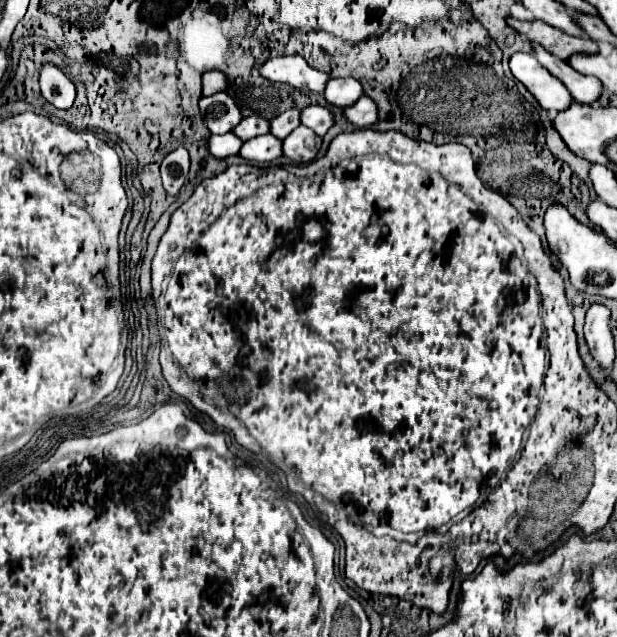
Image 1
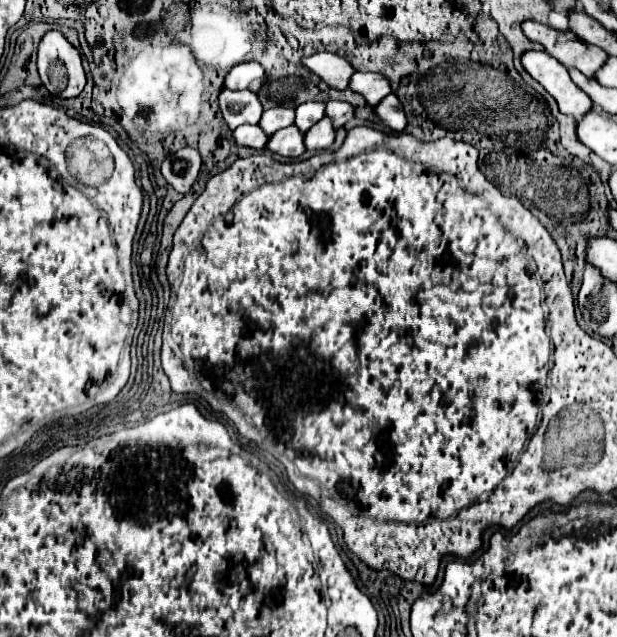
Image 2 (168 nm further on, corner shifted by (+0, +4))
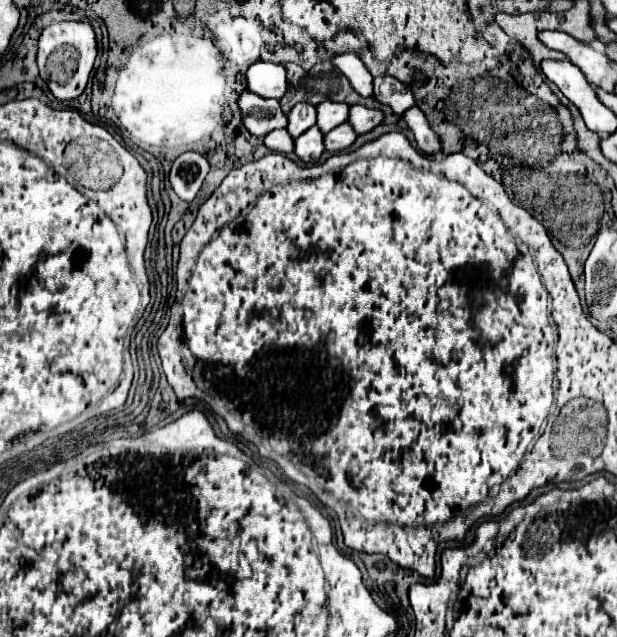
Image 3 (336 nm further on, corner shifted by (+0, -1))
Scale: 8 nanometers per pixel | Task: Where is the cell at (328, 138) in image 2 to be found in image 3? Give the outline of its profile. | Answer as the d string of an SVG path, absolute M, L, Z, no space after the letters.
M339 124L335 130L331 130L329 134L325 134L323 144L325 144L325 150L327 152L337 154L337 152L345 150L347 146L351 146L355 142L355 138L357 138L357 134L351 130L351 126Z

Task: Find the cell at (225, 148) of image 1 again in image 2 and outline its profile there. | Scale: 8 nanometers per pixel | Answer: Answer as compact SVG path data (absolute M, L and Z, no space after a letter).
M241 125L239 129L233 131L233 139L239 145L247 145L253 149L265 149L267 145L267 133L263 133L259 125Z

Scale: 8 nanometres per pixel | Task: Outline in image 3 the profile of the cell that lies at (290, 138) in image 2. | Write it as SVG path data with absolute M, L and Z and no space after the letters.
M309 128L301 136L295 138L293 152L303 160L303 162L315 162L323 154L323 134L319 128Z

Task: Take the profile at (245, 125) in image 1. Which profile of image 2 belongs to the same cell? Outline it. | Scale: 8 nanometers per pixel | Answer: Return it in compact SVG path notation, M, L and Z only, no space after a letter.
M273 107L267 109L259 121L259 127L263 127L265 133L275 133L283 127L289 127L295 123L295 111L285 109L285 107Z

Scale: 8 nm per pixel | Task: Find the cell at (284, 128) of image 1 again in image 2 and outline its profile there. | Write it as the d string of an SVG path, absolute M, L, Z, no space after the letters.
M309 101L309 103L303 103L303 105L297 107L295 125L301 131L307 131L307 129L311 129L311 125L315 125L317 121L321 121L323 117L325 117L325 103Z

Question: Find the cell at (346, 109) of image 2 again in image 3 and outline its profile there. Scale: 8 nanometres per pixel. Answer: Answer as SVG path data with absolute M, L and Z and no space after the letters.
M349 106L349 114L347 114L347 122L353 126L353 130L357 134L369 132L371 128L375 128L377 124L381 124L383 120L383 112L381 110L367 110L365 106Z

